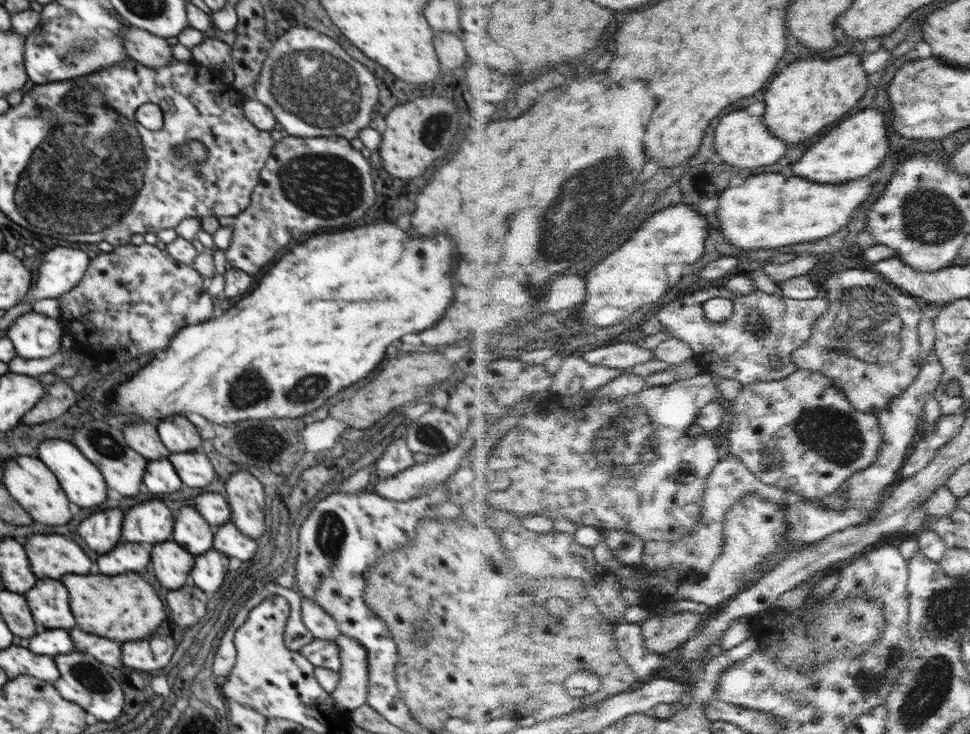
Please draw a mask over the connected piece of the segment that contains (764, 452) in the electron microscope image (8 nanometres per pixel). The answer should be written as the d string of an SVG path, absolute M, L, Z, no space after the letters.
M799 370L784 380L772 382L761 380L745 386L742 394L734 401L734 420L729 435L726 437L730 453L742 459L748 465L748 468L755 472L764 482L772 486L780 486L789 492L796 492L800 498L805 496L805 498L810 498L811 500L824 501L825 498L836 493L843 485L847 484L856 473L866 471L870 465L873 465L878 460L878 457L881 456L882 445L886 444L886 433L885 430L882 430L879 415L858 410L848 398L846 391L832 377L827 377L827 374L823 372Z

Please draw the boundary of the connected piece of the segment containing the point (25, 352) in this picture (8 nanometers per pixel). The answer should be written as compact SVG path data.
M32 311L18 317L2 334L7 336L15 346L17 356L22 358L48 358L61 350L64 330L58 319L50 318Z

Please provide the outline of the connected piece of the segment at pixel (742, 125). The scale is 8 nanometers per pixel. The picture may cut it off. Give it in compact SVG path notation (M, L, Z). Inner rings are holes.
M736 110L728 114L720 128L718 128L718 150L724 156L728 164L742 166L742 168L758 168L758 166L770 166L780 162L788 154L788 144L780 138L776 138L770 128L766 126L764 118L754 118L748 110Z

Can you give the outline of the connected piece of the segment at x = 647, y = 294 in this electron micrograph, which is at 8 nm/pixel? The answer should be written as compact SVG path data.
M680 204L676 208L668 208L668 210L656 212L636 232L636 238L632 236L620 248L620 254L614 252L612 256L608 256L604 260L602 266L596 266L590 272L590 278L588 278L588 284L590 284L590 290L588 292L590 292L590 296L588 296L588 302L586 302L586 312L584 312L586 320L584 322L600 326L614 326L614 324L620 324L626 318L630 318L634 312L638 312L648 302L656 302L656 290L660 290L662 294L666 290L666 274L668 274L668 286L670 288L672 286L678 286L678 282L682 282L682 268L692 266L692 264L698 264L698 260L704 258L708 236L710 236L710 222L694 206Z

